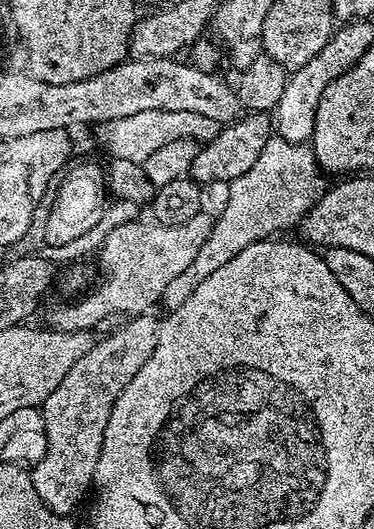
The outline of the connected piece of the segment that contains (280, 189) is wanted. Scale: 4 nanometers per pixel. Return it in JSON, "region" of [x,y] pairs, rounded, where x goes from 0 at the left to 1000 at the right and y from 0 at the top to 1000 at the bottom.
{"region":[[[730,257],[711,280],[701,280],[690,304],[636,340],[607,346],[610,376],[575,406],[561,446],[551,446],[551,461],[529,469],[529,484],[519,484],[519,499],[465,522],[455,537],[444,537],[444,552],[433,552],[425,577],[441,588],[487,577],[497,560],[612,491],[626,491],[647,469],[668,469],[668,461],[725,452],[746,435],[799,429],[802,418],[840,393],[840,386],[866,369],[872,357],[869,323],[856,319],[845,289],[832,274],[791,274],[746,257]]]}

